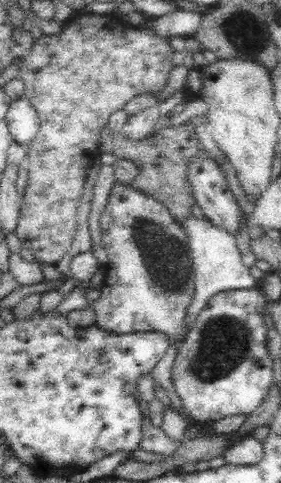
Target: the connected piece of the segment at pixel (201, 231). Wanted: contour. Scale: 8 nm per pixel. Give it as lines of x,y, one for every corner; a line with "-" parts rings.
188,216
182,225
187,235
188,247
190,248
191,260
195,273
195,294
193,303
188,307
188,329
192,327
198,315
202,312
208,301
216,294
223,291
252,289
258,287
258,281
252,278
248,267
241,260
236,238
222,227
212,222

